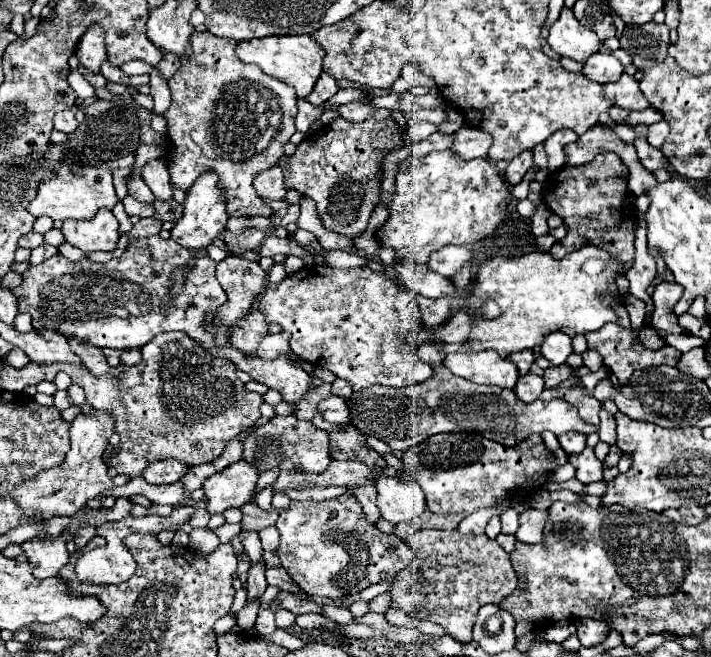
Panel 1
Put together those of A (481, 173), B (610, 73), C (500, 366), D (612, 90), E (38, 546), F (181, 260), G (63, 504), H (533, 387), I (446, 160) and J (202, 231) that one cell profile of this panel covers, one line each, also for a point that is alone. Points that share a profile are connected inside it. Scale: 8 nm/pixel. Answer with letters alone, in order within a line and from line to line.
A I
B
C
D
E
F
G
H
J

